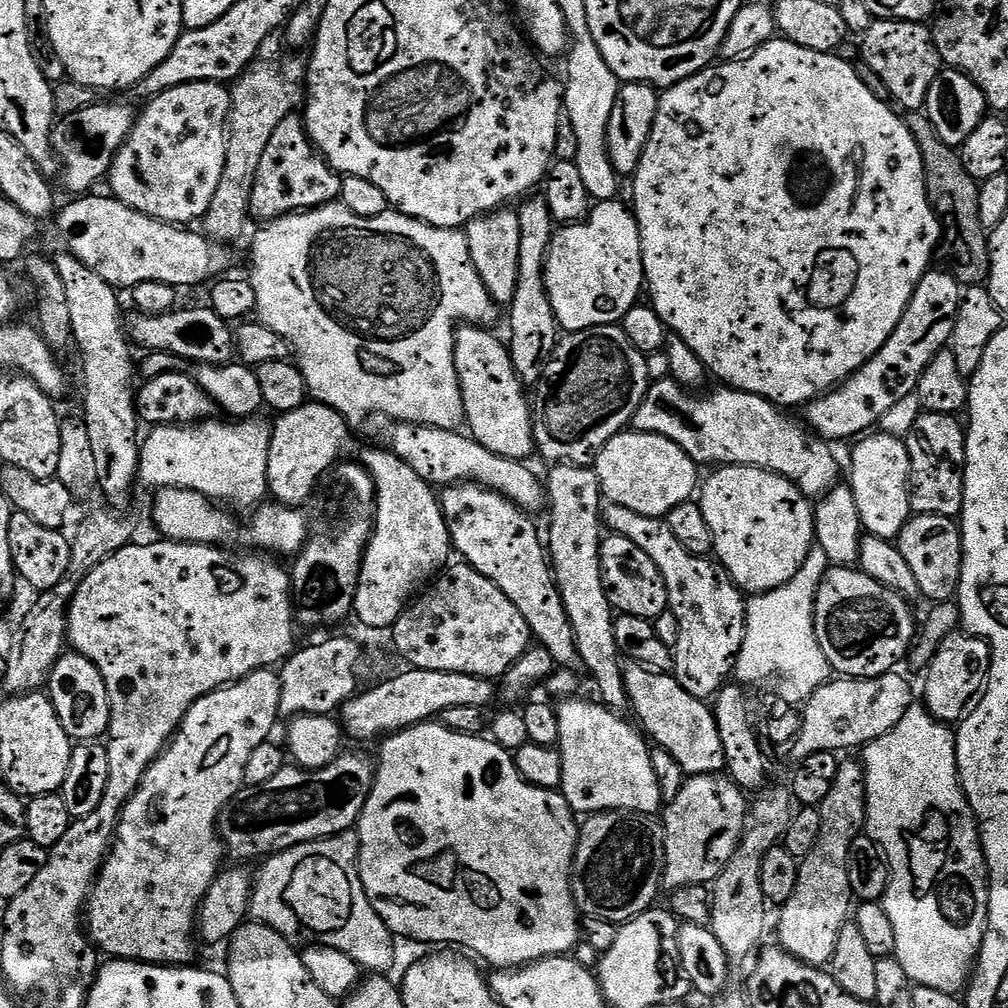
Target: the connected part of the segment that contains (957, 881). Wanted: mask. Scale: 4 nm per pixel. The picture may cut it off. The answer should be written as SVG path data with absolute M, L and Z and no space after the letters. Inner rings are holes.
M915 702L902 714L902 722L894 726L882 738L866 745L862 752L862 763L866 774L866 798L868 799L867 835L880 844L880 849L888 859L888 888L884 892L883 905L890 922L894 925L894 942L896 943L896 960L902 962L902 970L912 980L913 985L959 993L967 985L976 966L976 958L984 941L984 932L988 929L988 864L984 860L984 848L980 845L980 830L976 815L968 799L964 797L964 788L960 784L960 775L956 765L956 734L947 724L934 719L923 703Z

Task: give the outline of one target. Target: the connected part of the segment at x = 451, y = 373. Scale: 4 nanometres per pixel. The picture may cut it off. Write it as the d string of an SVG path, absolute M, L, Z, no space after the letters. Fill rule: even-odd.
M337 202L334 204L323 204L320 208L309 208L306 212L293 212L291 216L280 216L277 220L269 220L263 225L264 228L256 236L256 241L252 244L252 273L250 279L254 286L254 294L256 295L256 312L258 313L259 323L270 326L270 330L274 330L274 334L278 334L284 340L287 340L291 351L294 353L295 363L298 365L302 378L306 378L306 386L308 387L308 395L313 401L323 401L331 406L338 414L352 426L357 426L367 418L371 412L381 412L384 416L389 416L389 421L399 422L402 424L425 424L426 426L438 426L439 428L451 428L460 430L465 427L464 419L464 403L462 402L462 390L458 382L458 374L454 366L454 342L456 341L456 329L465 324L468 326L492 326L496 320L496 312L498 306L490 298L490 294L486 290L486 286L482 286L482 278L478 278L478 270L474 270L472 259L470 258L470 250L468 249L468 237L463 231L455 228L439 228L433 224L427 224L421 220L415 220L409 216L403 216L401 212L389 210L382 213L378 218L358 218L343 204Z

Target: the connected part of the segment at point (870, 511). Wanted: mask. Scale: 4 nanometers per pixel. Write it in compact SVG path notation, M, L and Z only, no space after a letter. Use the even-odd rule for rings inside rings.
M873 431L855 441L856 449L852 452L852 480L850 487L854 494L854 502L858 502L858 514L862 518L862 526L869 536L877 536L883 540L895 541L899 537L902 526L906 526L908 517L913 515L908 501L908 490L912 475L910 474L910 454L908 445L899 436L891 436L889 432Z

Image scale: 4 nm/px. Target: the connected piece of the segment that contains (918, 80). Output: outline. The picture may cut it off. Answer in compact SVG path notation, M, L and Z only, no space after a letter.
M877 20L862 33L860 52L864 55L864 64L884 83L884 88L901 104L904 110L920 110L927 105L928 91L942 70L942 61L936 43L932 40L932 29L927 23L914 20Z

